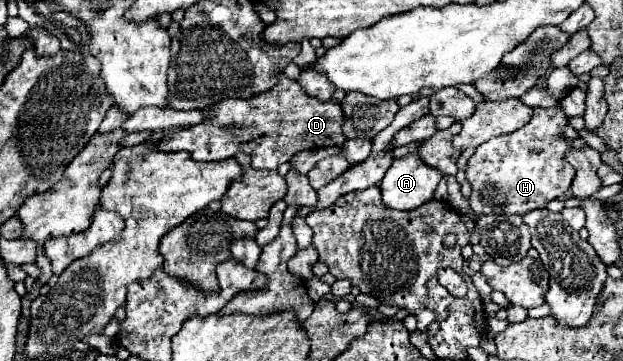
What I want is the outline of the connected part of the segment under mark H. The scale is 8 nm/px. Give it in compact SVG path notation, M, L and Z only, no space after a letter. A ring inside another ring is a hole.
M556 103L550 109L536 107L532 119L518 131L496 137L486 141L484 145L476 147L476 153L470 157L468 167L466 167L466 177L472 185L472 195L470 195L470 207L476 215L486 215L486 213L528 213L532 209L542 209L546 207L548 201L562 197L574 179L576 169L568 163L566 153L572 151L572 145L566 141L566 123L568 117L562 109L560 103Z

